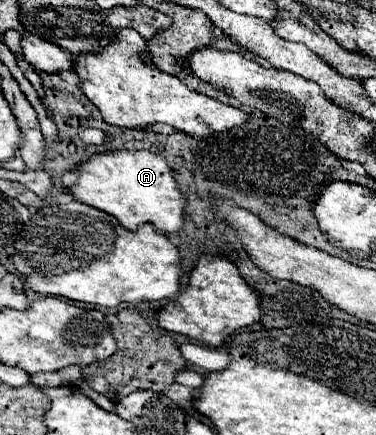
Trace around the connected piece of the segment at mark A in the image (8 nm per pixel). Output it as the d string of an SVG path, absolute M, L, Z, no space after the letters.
M104 151L78 163L76 173L78 179L74 185L68 187L68 193L84 205L96 207L98 211L106 211L108 215L118 219L118 223L128 231L136 231L138 225L142 223L152 223L158 231L170 233L170 231L178 231L184 223L184 197L176 187L174 171L160 155L154 155L150 151Z

